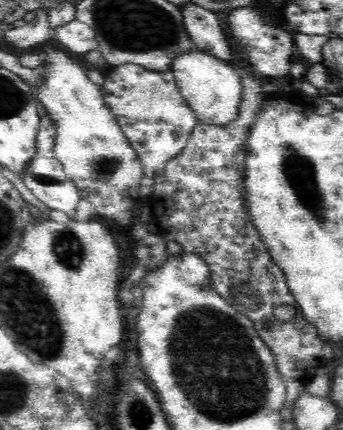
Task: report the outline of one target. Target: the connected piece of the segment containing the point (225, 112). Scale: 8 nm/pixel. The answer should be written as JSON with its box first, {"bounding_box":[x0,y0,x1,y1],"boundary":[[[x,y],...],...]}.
{"bounding_box":[171,49,243,125],"boundary":[[[194,49],[176,54],[171,63],[171,71],[178,91],[187,105],[194,110],[200,123],[226,125],[237,118],[243,94],[240,69],[230,62],[214,58],[208,52]]]}

